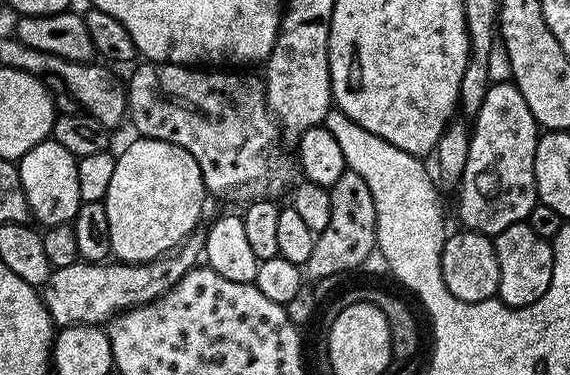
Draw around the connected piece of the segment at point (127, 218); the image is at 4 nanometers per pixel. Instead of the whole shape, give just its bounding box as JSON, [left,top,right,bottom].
[103,138,204,264]

